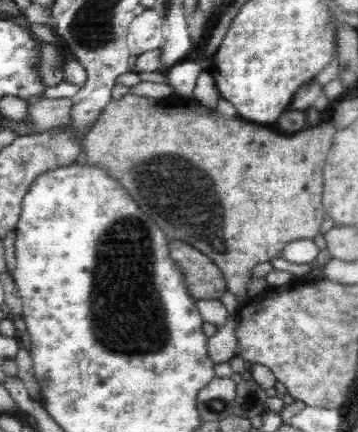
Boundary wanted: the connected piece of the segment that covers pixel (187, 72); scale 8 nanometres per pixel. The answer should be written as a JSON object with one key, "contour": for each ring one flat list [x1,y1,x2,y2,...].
{"contour":[[183,60,164,72,166,83,174,89,174,93,183,97,193,97,198,75,207,71,211,60,198,62]]}

